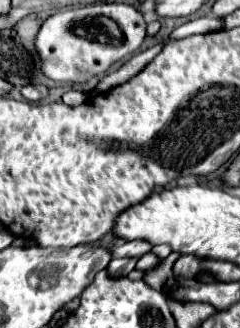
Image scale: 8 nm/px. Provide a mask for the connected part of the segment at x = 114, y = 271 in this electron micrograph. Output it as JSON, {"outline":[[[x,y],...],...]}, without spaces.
{"outline":[[[113,259],[107,267],[109,277],[115,277],[115,279],[125,277],[127,273],[131,273],[135,269],[135,263],[137,263],[137,259]]]}

